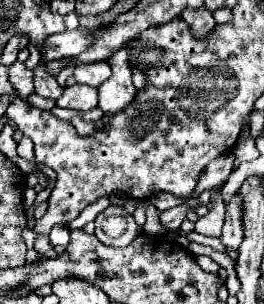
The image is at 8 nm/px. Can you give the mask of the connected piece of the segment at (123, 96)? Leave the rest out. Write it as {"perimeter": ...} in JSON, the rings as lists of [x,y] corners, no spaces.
{"perimeter":[[[122,48],[114,56],[108,58],[108,64],[112,68],[112,76],[104,80],[98,88],[98,106],[104,114],[116,114],[124,110],[128,102],[136,96],[136,88],[132,84],[132,64],[128,58],[128,52]]]}

